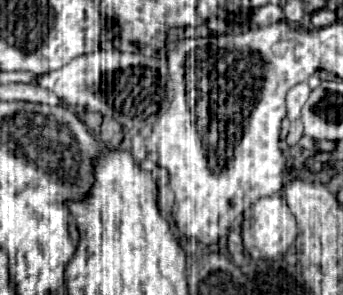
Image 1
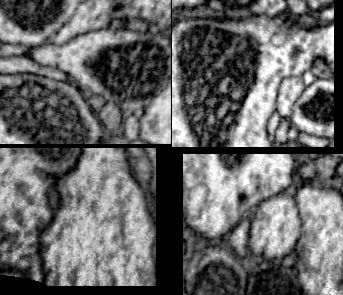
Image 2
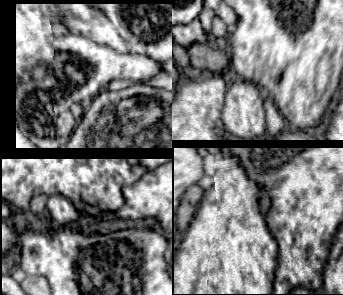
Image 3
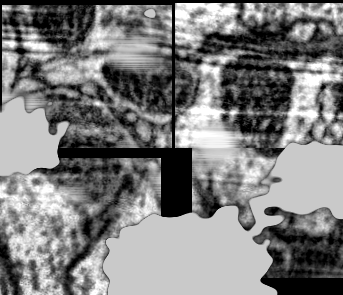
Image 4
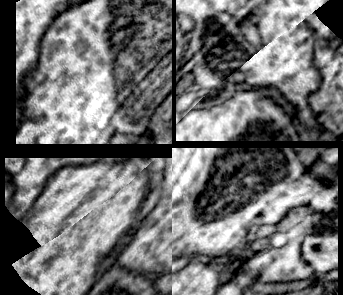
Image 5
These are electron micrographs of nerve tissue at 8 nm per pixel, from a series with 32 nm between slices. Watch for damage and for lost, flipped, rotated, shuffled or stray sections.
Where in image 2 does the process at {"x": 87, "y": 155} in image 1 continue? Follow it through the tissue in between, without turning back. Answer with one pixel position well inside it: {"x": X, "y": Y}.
{"x": 31, "y": 137}

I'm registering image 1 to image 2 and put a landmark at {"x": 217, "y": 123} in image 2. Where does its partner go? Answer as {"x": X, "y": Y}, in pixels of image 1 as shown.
{"x": 225, "y": 140}

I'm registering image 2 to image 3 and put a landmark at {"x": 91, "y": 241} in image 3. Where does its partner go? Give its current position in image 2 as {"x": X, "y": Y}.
{"x": 236, "y": 32}

